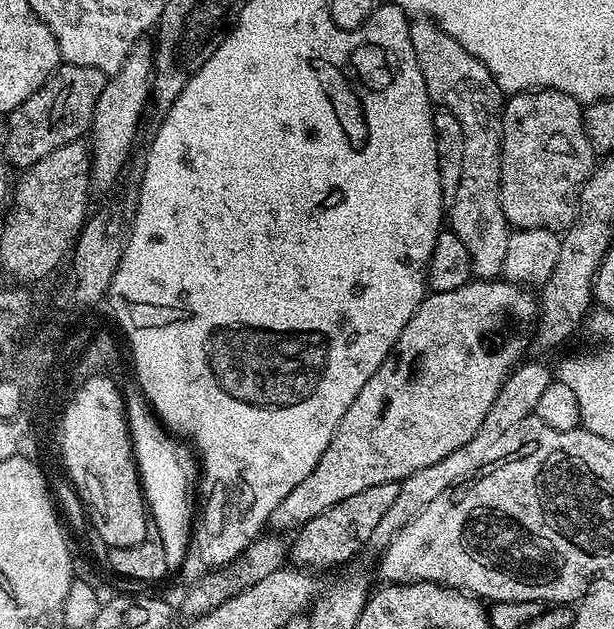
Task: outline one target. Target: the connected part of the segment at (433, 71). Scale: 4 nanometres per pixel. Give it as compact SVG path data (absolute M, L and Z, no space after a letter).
M416 19L408 30L418 59L418 71L422 71L433 106L448 109L454 119L462 123L462 179L458 179L458 191L450 202L451 232L456 233L458 239L466 243L466 251L470 251L473 278L495 281L504 271L510 232L500 198L500 144L506 95L484 62L470 55L458 39L446 35L435 21Z

